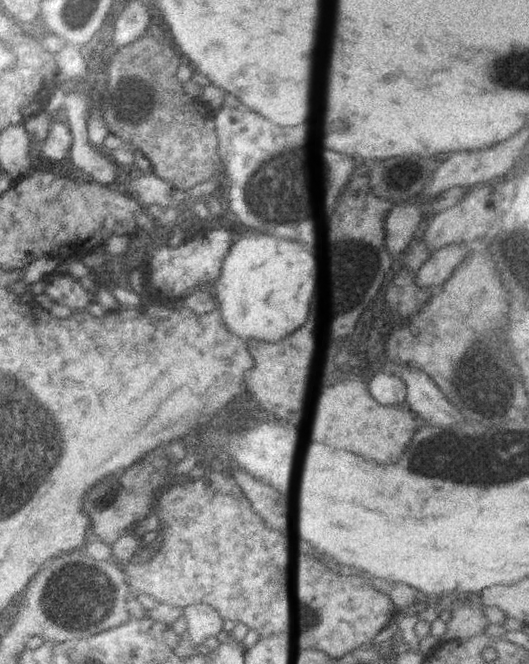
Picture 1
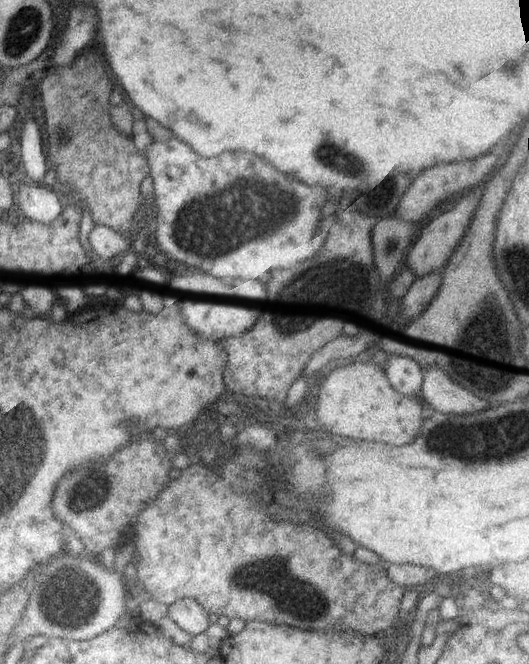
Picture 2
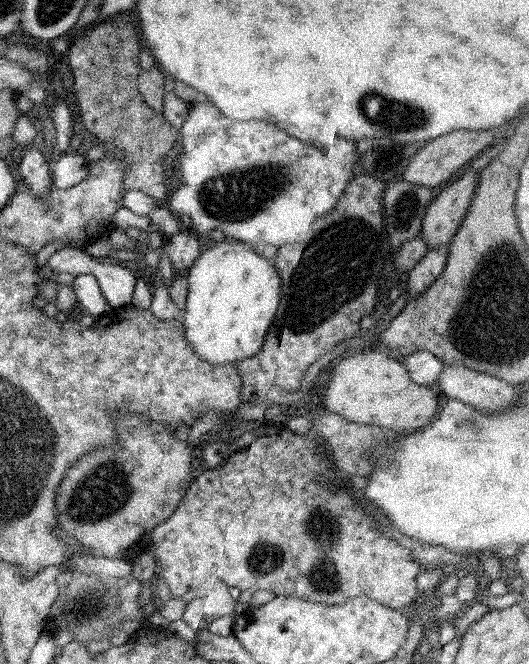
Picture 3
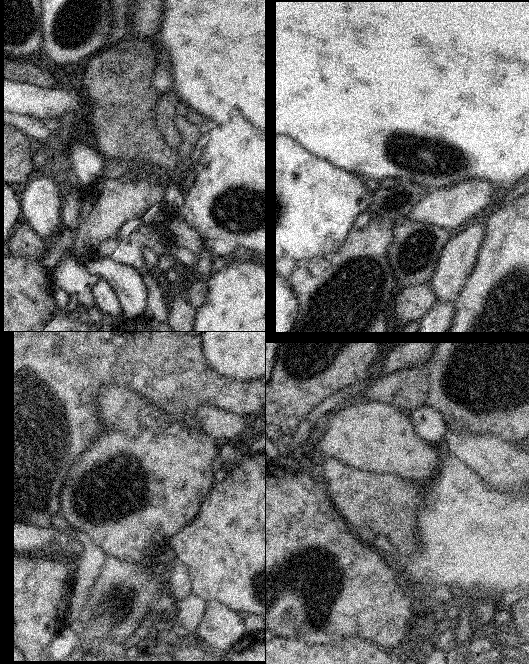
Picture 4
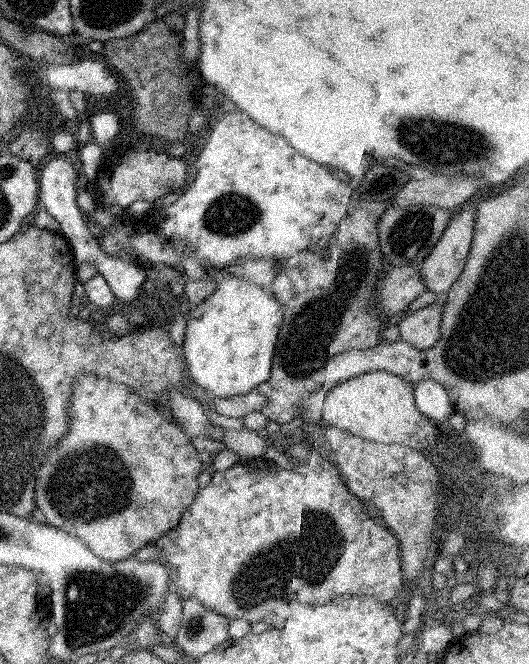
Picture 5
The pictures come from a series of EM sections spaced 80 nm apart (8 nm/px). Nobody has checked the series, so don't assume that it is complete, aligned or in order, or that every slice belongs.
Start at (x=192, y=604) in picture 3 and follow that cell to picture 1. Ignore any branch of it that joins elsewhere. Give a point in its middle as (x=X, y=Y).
(x=204, y=622)

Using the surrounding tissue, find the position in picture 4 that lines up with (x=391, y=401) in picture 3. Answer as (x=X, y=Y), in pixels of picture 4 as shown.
(x=390, y=448)

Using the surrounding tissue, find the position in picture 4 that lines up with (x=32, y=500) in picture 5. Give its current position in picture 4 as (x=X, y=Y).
(x=51, y=499)

